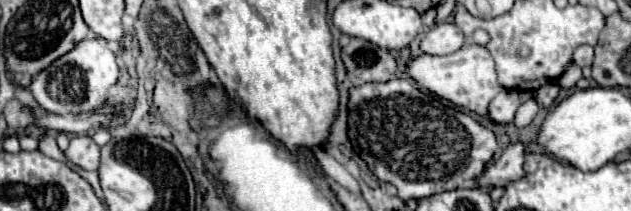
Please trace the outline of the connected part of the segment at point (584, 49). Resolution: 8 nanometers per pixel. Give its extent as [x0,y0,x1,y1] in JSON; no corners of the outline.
[573,46,593,66]

